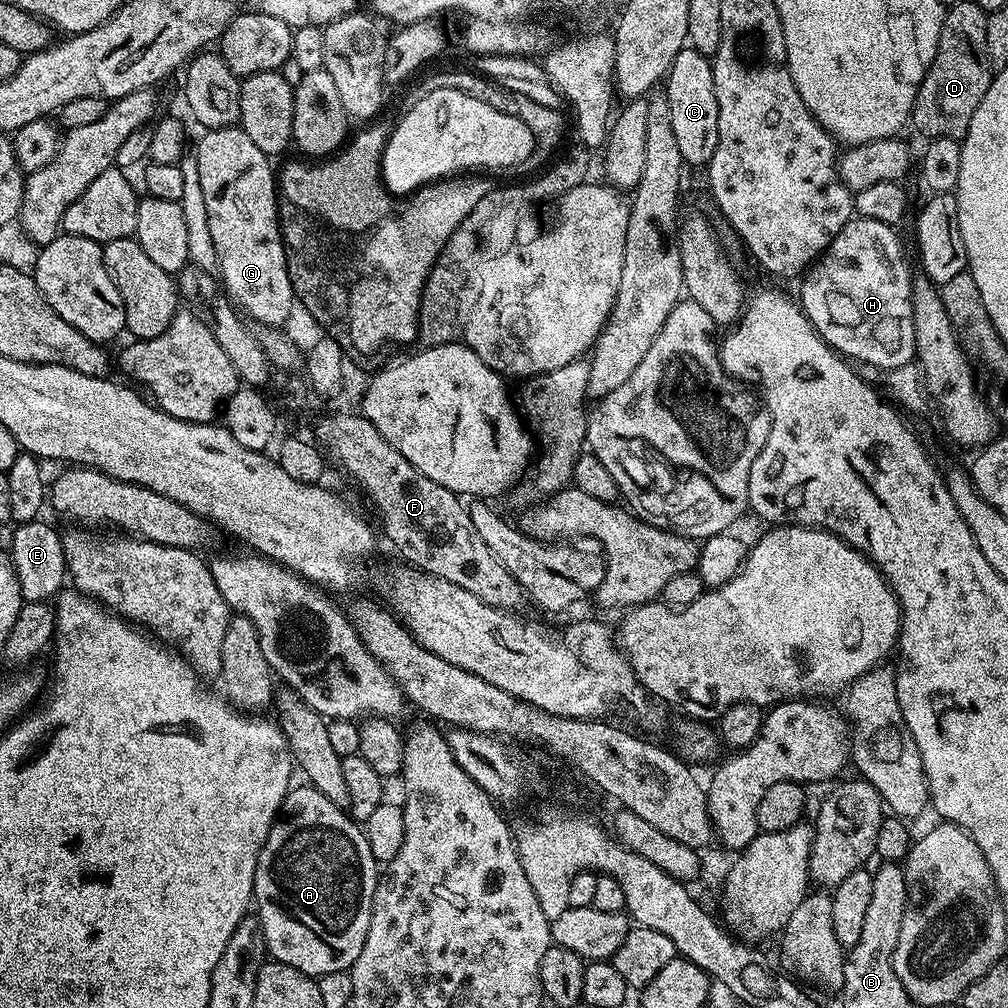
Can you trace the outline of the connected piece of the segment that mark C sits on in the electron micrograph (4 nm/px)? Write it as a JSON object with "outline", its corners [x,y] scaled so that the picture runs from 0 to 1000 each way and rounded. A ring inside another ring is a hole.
{"outline":[[[680,46],[669,58],[661,76],[661,94],[665,101],[665,121],[669,125],[669,137],[673,140],[673,149],[677,149],[680,164],[697,168],[708,157],[708,149],[712,149],[712,97],[708,93],[708,73],[706,61],[686,46]]]}

